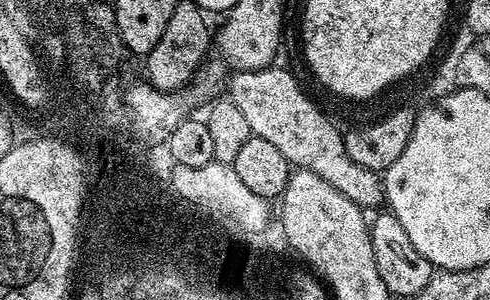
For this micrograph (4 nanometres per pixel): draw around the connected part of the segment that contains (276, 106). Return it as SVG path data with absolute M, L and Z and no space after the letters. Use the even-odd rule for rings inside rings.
M279 67L237 72L230 77L229 99L237 110L241 110L245 122L249 122L251 134L277 146L296 169L325 178L325 182L332 184L360 208L378 209L385 200L380 173L357 166L357 162L347 156L343 148L344 133L338 132L334 122L299 89L298 78L289 69Z

